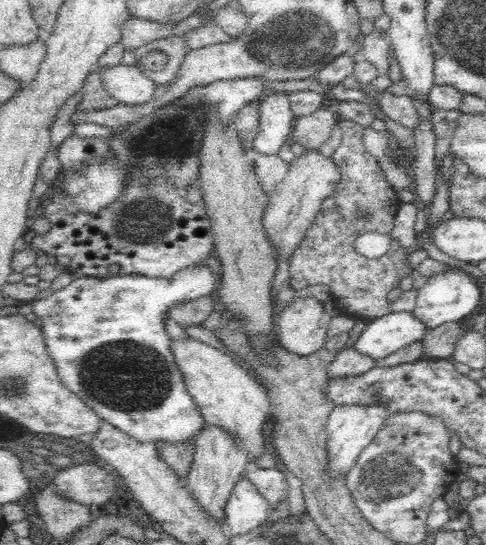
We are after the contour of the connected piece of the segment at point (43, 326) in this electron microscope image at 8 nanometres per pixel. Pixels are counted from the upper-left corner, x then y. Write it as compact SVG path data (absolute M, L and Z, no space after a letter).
M199 264L198 266L186 267L184 270L178 271L175 275L168 278L153 278L137 274L115 275L115 277L103 280L97 278L79 278L73 280L66 287L51 293L48 297L31 302L32 311L37 317L36 323L45 338L49 356L53 359L57 367L61 384L73 394L79 396L88 407L91 407L96 412L96 415L103 422L109 423L112 427L127 433L129 436L133 436L133 439L137 440L137 442L154 444L157 442L173 442L176 444L177 442L186 442L187 440L194 441L196 435L205 429L206 424L203 416L201 416L201 412L195 406L193 398L187 393L183 374L177 368L177 362L175 362L175 356L173 356L173 350L171 350L172 339L165 329L165 319L167 319L167 315L170 315L170 307L172 305L193 301L204 295L209 295L215 289L216 277L217 275L213 273L209 265Z

